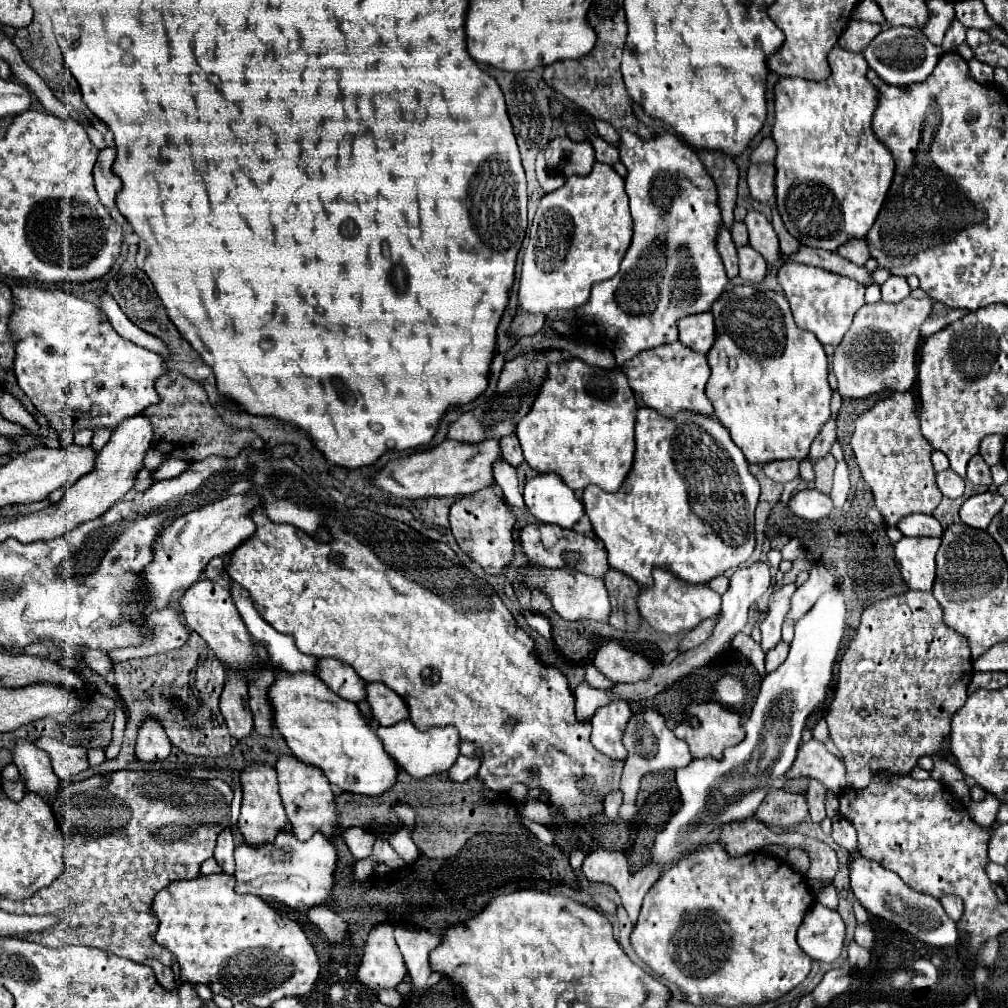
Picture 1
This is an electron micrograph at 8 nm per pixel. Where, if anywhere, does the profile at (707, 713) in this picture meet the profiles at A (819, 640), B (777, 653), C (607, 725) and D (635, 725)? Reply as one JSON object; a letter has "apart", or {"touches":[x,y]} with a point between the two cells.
{"A":{"touches":[727,747]},"B":"apart","C":"apart","D":{"touches":[685,742]}}

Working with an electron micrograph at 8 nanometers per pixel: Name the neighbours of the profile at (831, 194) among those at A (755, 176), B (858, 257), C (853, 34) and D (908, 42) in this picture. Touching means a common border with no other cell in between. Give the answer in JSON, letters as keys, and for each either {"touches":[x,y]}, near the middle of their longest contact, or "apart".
{"A":{"touches":[774,180]},"B":{"touches":[850,241]},"C":{"touches":[848,50]},"D":{"touches":[865,59]}}

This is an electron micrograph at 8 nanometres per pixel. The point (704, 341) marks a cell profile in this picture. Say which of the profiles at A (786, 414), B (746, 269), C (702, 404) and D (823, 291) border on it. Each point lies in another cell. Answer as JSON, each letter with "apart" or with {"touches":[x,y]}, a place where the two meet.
{"A":{"touches":[715,331]},"B":"apart","C":{"touches":[692,348]},"D":"apart"}

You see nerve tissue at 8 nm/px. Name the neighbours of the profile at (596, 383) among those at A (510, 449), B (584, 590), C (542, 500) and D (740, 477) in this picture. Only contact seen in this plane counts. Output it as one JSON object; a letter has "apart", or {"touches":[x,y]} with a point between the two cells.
{"A":{"touches":[520,446]},"B":"apart","C":{"touches":[559,479]},"D":{"touches":[632,464]}}

